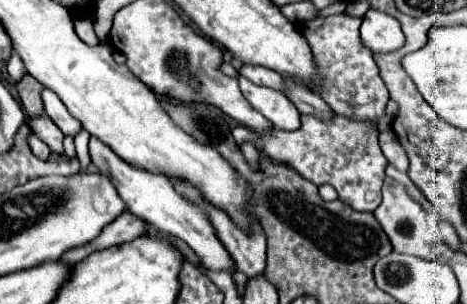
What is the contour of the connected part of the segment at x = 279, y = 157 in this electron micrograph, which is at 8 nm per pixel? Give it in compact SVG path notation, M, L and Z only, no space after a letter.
M302 116L302 126L294 132L276 130L270 136L262 136L246 126L236 126L232 136L238 144L250 140L268 158L294 168L306 180L316 186L330 184L336 188L340 200L350 204L358 212L374 212L380 206L380 188L384 182L384 168L388 160L378 146L378 132L368 122L354 122L344 116L336 116L330 122L322 122L314 116Z

